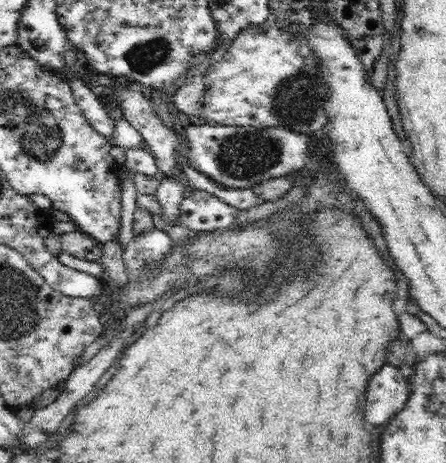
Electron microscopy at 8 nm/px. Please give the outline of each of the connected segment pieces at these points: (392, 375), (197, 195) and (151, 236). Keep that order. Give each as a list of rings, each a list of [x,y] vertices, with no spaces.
[[[384,364],[370,380],[368,396],[366,396],[366,420],[370,424],[386,424],[390,422],[410,398],[408,393],[408,378],[405,378],[398,367]]]
[[[194,190],[183,198],[180,206],[180,222],[199,232],[228,228],[236,220],[238,209],[222,202],[216,195],[206,191]]]
[[[154,226],[145,233],[134,235],[127,243],[122,257],[129,279],[140,279],[145,273],[146,264],[162,260],[171,249],[171,238],[160,226]]]

